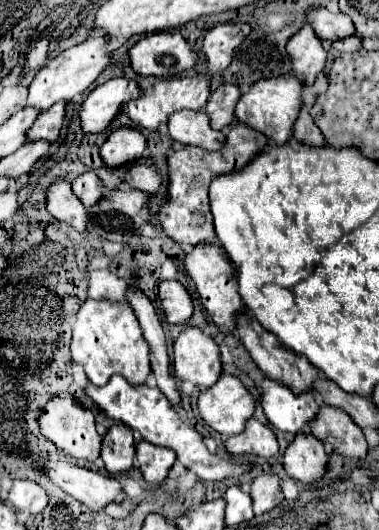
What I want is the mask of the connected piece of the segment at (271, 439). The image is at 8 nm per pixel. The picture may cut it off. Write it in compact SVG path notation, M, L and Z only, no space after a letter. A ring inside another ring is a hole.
M256 418L246 424L246 434L230 436L224 442L224 448L232 456L262 456L266 460L272 460L278 454L274 432Z

